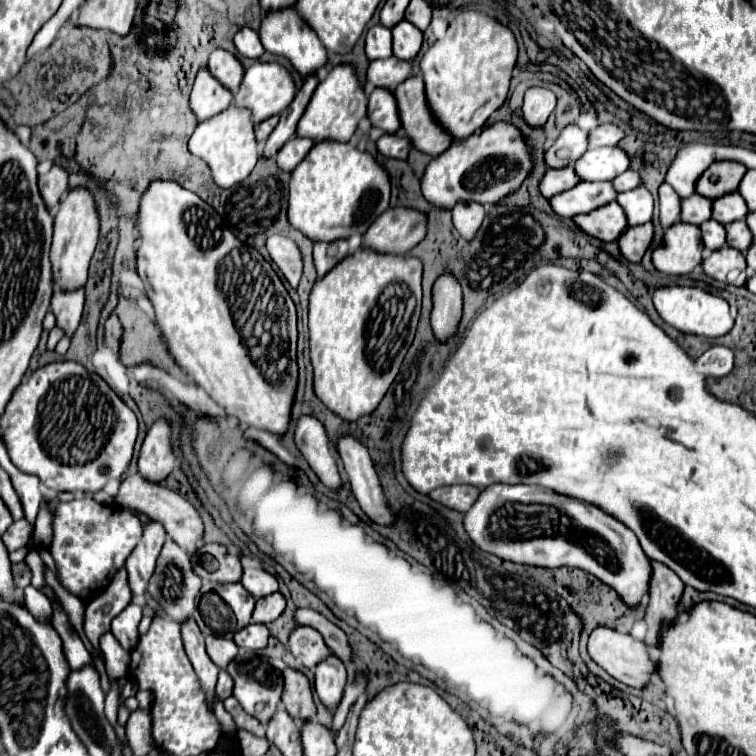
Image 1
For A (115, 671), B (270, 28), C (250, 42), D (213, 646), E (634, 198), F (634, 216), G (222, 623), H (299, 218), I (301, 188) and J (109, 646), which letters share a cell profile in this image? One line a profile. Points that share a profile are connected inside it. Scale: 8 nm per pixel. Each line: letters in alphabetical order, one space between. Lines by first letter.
A J
B
C
D
E F
G
H I

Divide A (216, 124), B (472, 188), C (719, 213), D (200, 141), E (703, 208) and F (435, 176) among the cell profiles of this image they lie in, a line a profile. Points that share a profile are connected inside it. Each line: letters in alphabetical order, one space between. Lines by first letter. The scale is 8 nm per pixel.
A D
B F
C
E

